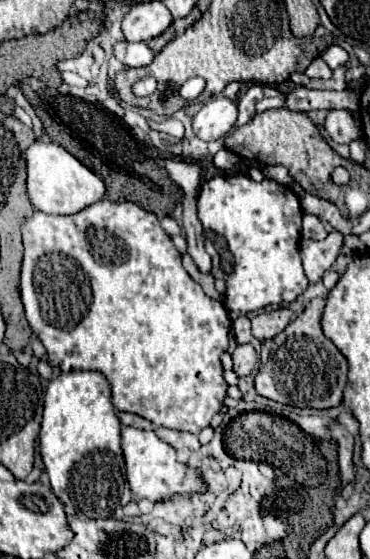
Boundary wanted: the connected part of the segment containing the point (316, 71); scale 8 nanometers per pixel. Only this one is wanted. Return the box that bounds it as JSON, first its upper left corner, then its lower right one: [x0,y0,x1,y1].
[304,57,332,79]

